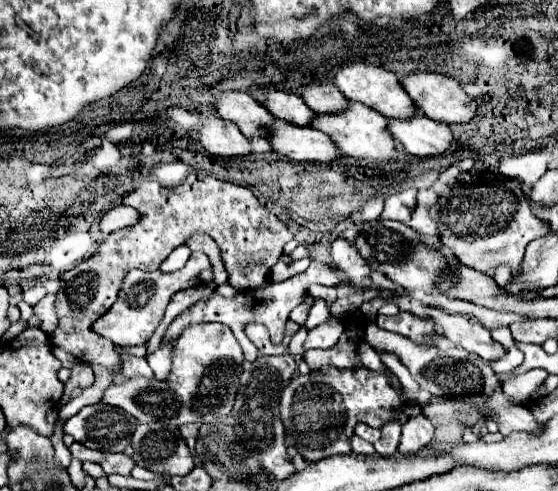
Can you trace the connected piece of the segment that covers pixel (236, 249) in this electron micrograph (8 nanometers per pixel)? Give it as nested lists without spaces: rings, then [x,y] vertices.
[[[190,174],[182,184],[172,188],[158,182],[144,182],[124,196],[122,204],[140,212],[138,222],[130,228],[108,234],[94,256],[60,276],[66,286],[60,286],[58,290],[56,312],[60,324],[52,336],[56,346],[62,346],[78,360],[86,364],[96,362],[116,372],[120,372],[120,358],[114,344],[96,336],[90,326],[92,320],[100,318],[116,302],[128,268],[156,270],[162,260],[188,238],[188,234],[196,232],[196,228],[204,228],[220,248],[228,272],[228,284],[236,290],[248,290],[248,260],[262,260],[262,254],[282,254],[284,244],[294,238],[290,228],[278,220],[276,214],[266,210],[248,188],[202,174]]]

